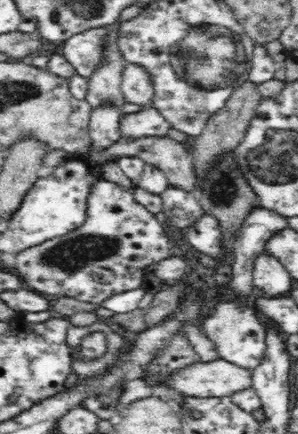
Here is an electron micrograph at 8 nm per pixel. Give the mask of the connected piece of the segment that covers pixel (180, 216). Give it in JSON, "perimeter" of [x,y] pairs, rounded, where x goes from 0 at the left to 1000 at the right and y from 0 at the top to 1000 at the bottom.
{"perimeter":[[[567,422],[567,431],[537,447],[547,459],[544,488],[594,528],[644,521],[688,491],[651,456],[648,442],[617,442]]]}

